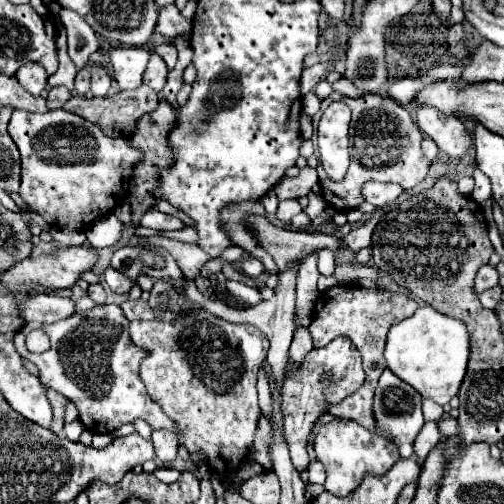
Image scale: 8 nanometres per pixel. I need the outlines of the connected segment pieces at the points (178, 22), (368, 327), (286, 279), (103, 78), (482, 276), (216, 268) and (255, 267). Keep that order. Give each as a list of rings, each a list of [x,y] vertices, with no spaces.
[[[175,5],[159,11],[159,21],[155,27],[157,33],[175,39],[179,35],[191,35],[191,29],[193,29],[193,21],[183,17]]]
[[[345,285],[345,287],[331,287],[323,293],[319,293],[317,303],[315,303],[315,313],[313,321],[309,325],[311,337],[313,337],[313,347],[320,348],[329,341],[333,341],[339,335],[347,335],[353,345],[361,351],[363,357],[363,369],[365,369],[365,383],[355,395],[347,397],[339,407],[333,407],[329,413],[345,419],[355,419],[363,427],[367,427],[373,433],[379,433],[375,429],[375,421],[371,415],[371,399],[373,391],[377,387],[377,381],[381,373],[385,371],[385,359],[383,359],[383,343],[387,337],[387,331],[393,323],[399,323],[399,319],[405,319],[415,313],[419,303],[411,299],[407,293],[395,293],[389,289],[367,289],[367,287],[357,287],[357,285]]]
[[[297,265],[279,273],[279,285],[275,287],[275,297],[269,299],[269,301],[263,301],[255,307],[249,307],[249,309],[231,309],[225,303],[207,299],[198,290],[194,280],[189,278],[184,278],[181,293],[195,302],[199,309],[205,309],[205,311],[213,313],[213,315],[219,315],[219,317],[223,317],[223,319],[232,323],[255,325],[259,331],[263,331],[263,335],[271,343],[267,361],[271,363],[271,367],[275,367],[275,371],[279,371],[279,375],[283,375],[283,363],[287,363],[287,351],[291,347],[291,339],[293,339],[293,331],[295,331],[295,273],[297,273]]]
[[[89,63],[89,65],[91,65],[91,73],[93,73],[91,75],[91,91],[95,97],[105,97],[111,87],[111,77],[107,75],[103,65],[93,65],[93,63]]]
[[[483,265],[483,267],[479,267],[479,271],[477,271],[477,275],[475,275],[473,291],[475,291],[475,295],[481,295],[483,291],[493,289],[497,283],[499,283],[499,273],[497,273],[497,269],[491,267],[491,265]]]
[[[211,259],[211,261],[207,261],[207,263],[203,265],[203,269],[201,269],[201,275],[203,275],[203,277],[211,277],[213,273],[219,273],[225,263],[227,263],[225,259]]]
[[[245,257],[243,263],[241,263],[241,271],[243,271],[245,275],[259,277],[259,273],[265,273],[265,267],[263,267],[263,263],[261,263],[259,259],[255,259],[255,257]]]

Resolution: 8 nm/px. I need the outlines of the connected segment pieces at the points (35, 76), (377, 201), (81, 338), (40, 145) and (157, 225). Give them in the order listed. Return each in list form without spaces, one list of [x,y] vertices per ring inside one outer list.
[[[25,63],[17,69],[15,77],[31,95],[41,95],[41,91],[47,87],[47,73],[39,63]]]
[[[371,181],[363,187],[363,197],[365,197],[365,201],[373,203],[375,207],[383,207],[383,205],[395,201],[403,191],[405,189],[395,185],[395,183],[375,183],[375,181]]]
[[[97,305],[95,309],[89,309],[85,313],[75,313],[67,319],[61,319],[57,323],[51,325],[39,325],[51,339],[51,349],[45,353],[31,353],[25,347],[25,337],[37,329],[37,323],[25,323],[17,335],[15,335],[15,347],[19,351],[21,357],[25,357],[27,361],[35,363],[39,367],[41,373],[41,383],[45,387],[55,389],[57,393],[65,395],[69,401],[75,403],[77,411],[79,411],[79,419],[85,425],[85,429],[95,431],[95,433],[111,433],[115,429],[119,429],[125,423],[133,423],[137,419],[143,419],[151,425],[151,429],[167,429],[167,431],[175,431],[179,435],[179,457],[183,461],[191,461],[189,451],[183,447],[183,429],[165,415],[165,411],[151,401],[151,397],[147,395],[147,389],[143,387],[143,381],[139,379],[139,363],[143,359],[143,351],[139,351],[131,339],[129,339],[129,321],[123,315],[123,309],[119,305]]]
[[[65,109],[47,113],[13,111],[9,135],[21,153],[19,195],[53,227],[85,231],[97,217],[115,209],[125,197],[135,163],[141,159],[141,151],[129,147],[127,139],[111,139],[87,119]]]
[[[149,209],[145,211],[145,215],[141,217],[139,221],[141,227],[149,227],[149,229],[181,229],[183,227],[183,221],[173,217],[173,215],[165,215],[161,211],[155,211],[155,209]]]

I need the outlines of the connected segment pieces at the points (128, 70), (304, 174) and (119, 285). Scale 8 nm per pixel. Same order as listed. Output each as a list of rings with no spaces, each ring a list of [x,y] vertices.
[[[115,45],[107,51],[107,59],[119,89],[135,89],[141,85],[141,77],[147,65],[147,51],[143,47]]]
[[[311,167],[301,169],[297,177],[285,177],[281,183],[275,187],[275,193],[279,199],[297,199],[303,195],[309,195],[309,191],[319,183],[317,171]]]
[[[109,267],[105,271],[105,281],[109,283],[109,289],[115,293],[129,293],[129,289],[131,289],[131,281],[123,273],[115,271],[113,267]]]

